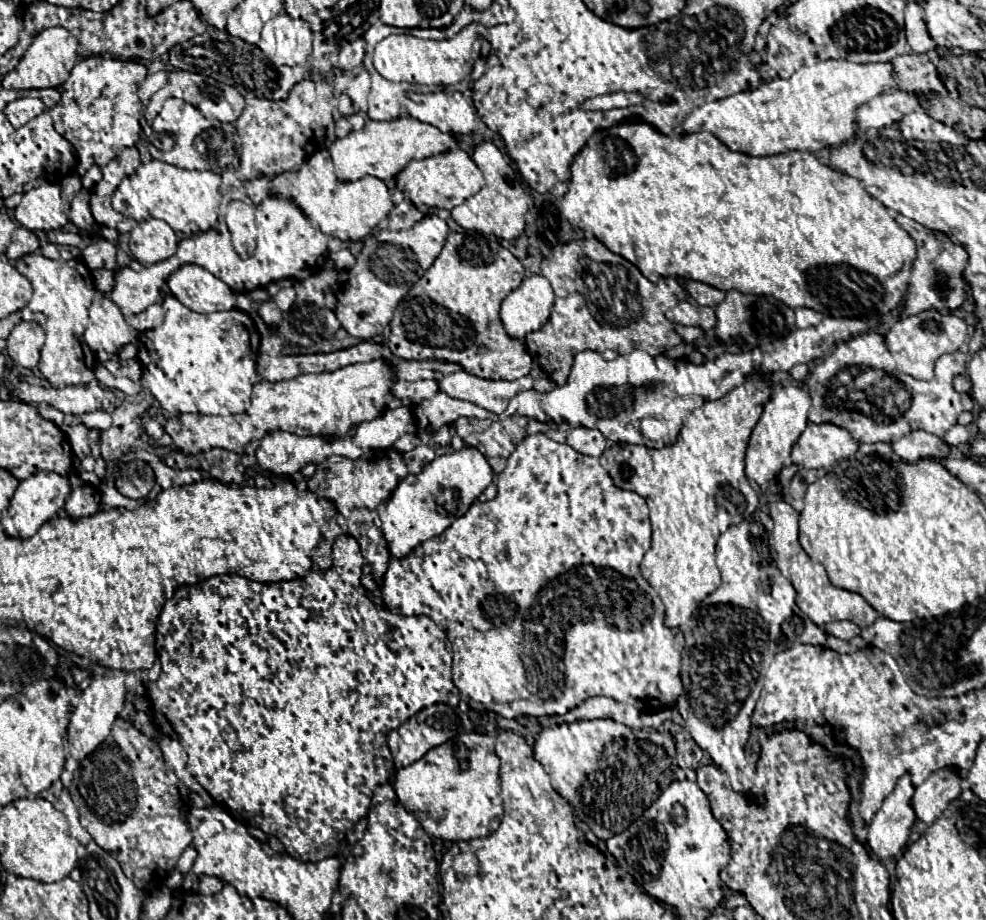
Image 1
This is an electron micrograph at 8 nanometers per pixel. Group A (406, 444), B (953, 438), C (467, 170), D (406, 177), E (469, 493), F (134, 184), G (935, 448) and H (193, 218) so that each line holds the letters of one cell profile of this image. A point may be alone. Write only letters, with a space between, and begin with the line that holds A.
A
B
C D
E
F H
G

